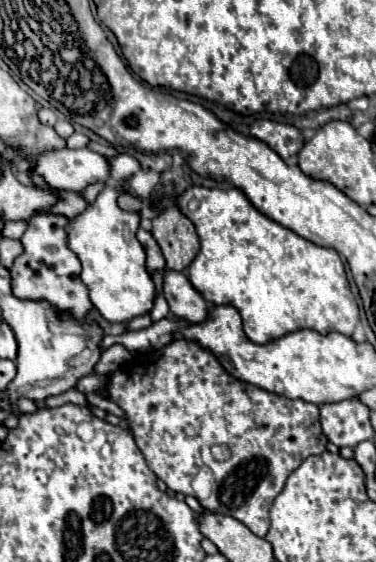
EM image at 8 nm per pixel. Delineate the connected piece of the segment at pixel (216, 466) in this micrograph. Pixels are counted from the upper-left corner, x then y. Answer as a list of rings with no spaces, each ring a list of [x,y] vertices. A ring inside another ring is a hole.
[[[172,341],[152,355],[140,359],[148,361],[132,361],[138,365],[108,373],[104,391],[124,411],[124,423],[128,425],[148,467],[168,485],[168,489],[192,497],[192,481],[196,473],[202,467],[208,467],[212,471],[212,493],[204,507],[220,515],[236,517],[254,535],[266,537],[270,527],[270,505],[284,489],[288,475],[298,469],[306,457],[326,451],[328,439],[320,427],[318,405],[302,399],[278,397],[234,377],[228,379],[228,373],[214,353],[198,347],[192,341]],[[216,449],[224,451],[224,461],[216,459]]]

